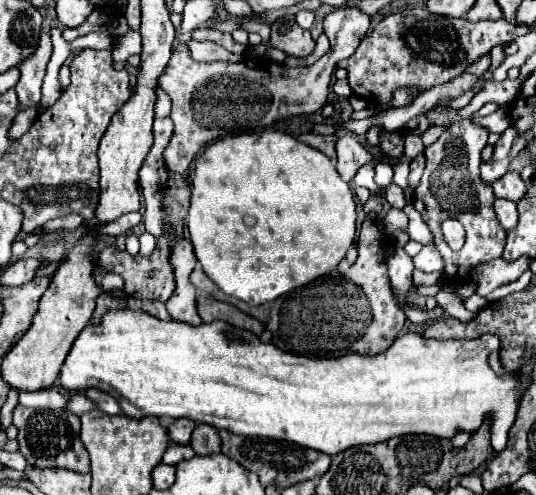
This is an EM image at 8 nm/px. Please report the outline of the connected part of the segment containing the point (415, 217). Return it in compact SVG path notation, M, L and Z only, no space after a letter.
M410 201L404 205L402 211L404 211L404 213L408 215L408 219L410 219L410 225L408 225L408 235L410 235L410 239L420 241L420 243L432 243L432 239L430 239L432 233L428 231L426 223L420 219L420 213L412 207Z

